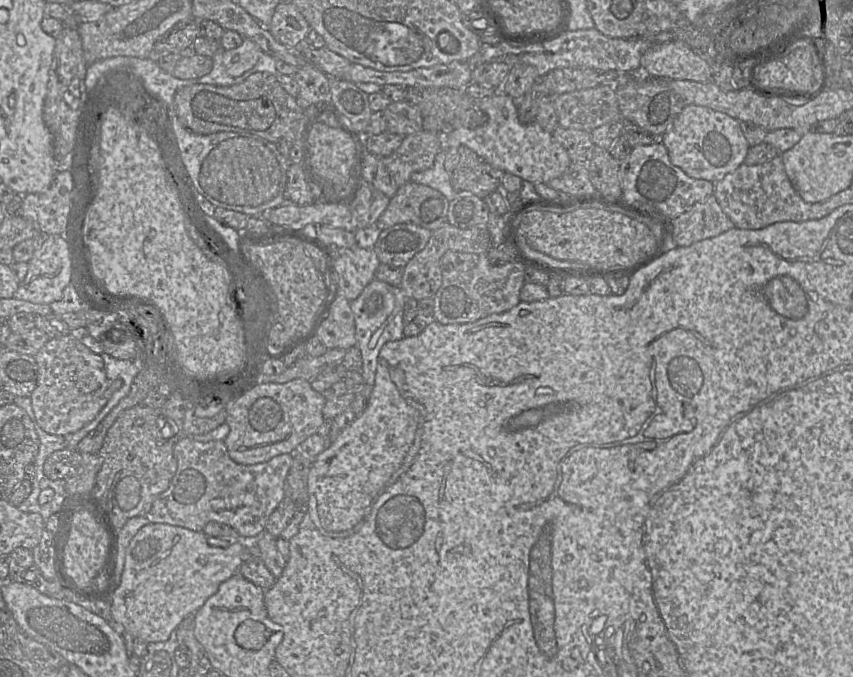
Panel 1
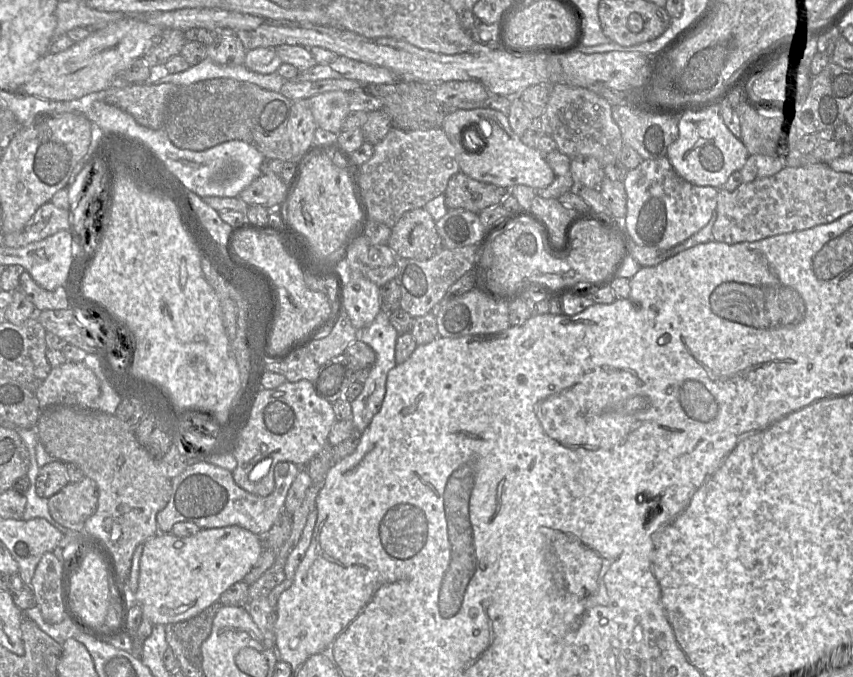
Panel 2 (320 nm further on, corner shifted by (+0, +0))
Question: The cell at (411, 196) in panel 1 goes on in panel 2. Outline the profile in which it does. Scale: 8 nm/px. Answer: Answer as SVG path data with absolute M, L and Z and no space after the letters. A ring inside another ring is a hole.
M423 207L410 210L391 229L387 245L397 258L430 259L444 248L436 222Z

